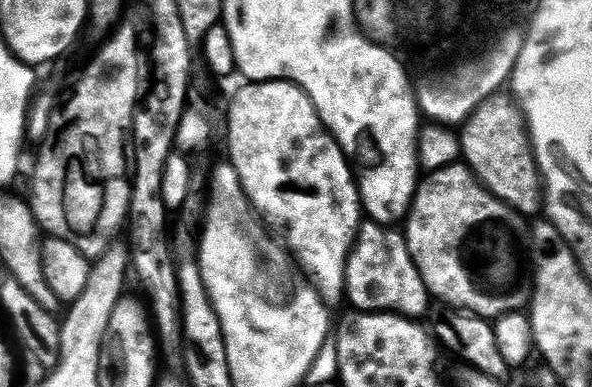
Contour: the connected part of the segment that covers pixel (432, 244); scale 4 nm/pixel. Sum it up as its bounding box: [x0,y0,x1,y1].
[404,163,534,318]

